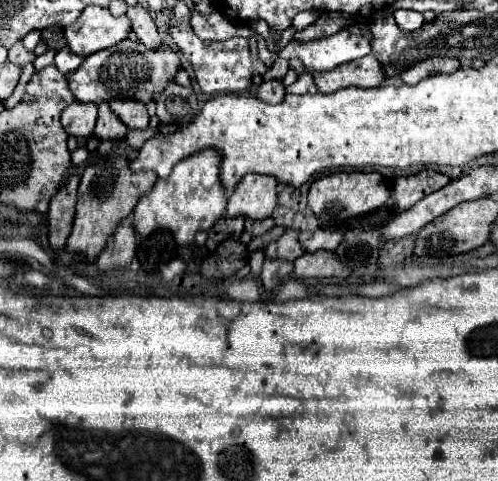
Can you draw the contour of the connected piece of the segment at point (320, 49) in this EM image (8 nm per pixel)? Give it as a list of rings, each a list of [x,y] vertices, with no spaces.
[[[339,30],[337,34],[321,40],[309,40],[305,44],[299,42],[289,42],[279,56],[289,60],[289,58],[299,58],[307,72],[311,70],[331,70],[339,64],[363,58],[371,52],[369,42],[363,36],[351,34],[347,30]]]

